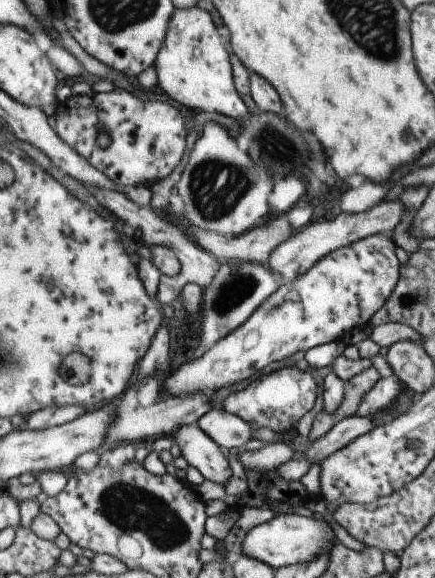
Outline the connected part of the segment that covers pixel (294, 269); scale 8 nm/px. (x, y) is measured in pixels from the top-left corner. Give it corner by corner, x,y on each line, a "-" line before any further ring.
391,201
391,203
383,203
377,205
373,209
368,209
363,213
347,213
340,212
331,221
321,221
321,223
311,223
311,225
304,227
300,233
293,234
291,239
287,239
285,243
277,245
269,259
267,259
266,266
277,273
283,282
291,281
297,273
303,273
305,269
309,269
317,259
325,257
329,251
335,251
337,247
357,241
367,235
375,234
390,234
392,229
401,221
401,203
399,201

